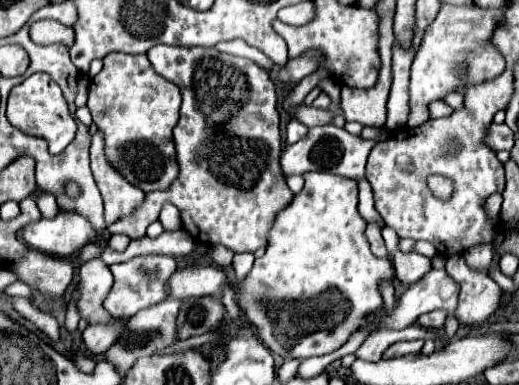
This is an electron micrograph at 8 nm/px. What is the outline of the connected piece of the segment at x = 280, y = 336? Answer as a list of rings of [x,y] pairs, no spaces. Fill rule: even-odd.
[[[306,172],[302,192],[276,214],[268,230],[266,254],[256,258],[246,280],[234,288],[236,302],[244,308],[246,318],[258,328],[262,342],[284,360],[304,360],[338,350],[362,326],[366,316],[382,308],[378,282],[382,278],[392,278],[394,270],[388,258],[380,260],[370,252],[364,238],[366,222],[360,218],[356,206],[358,184],[354,180],[338,178],[334,174]]]

